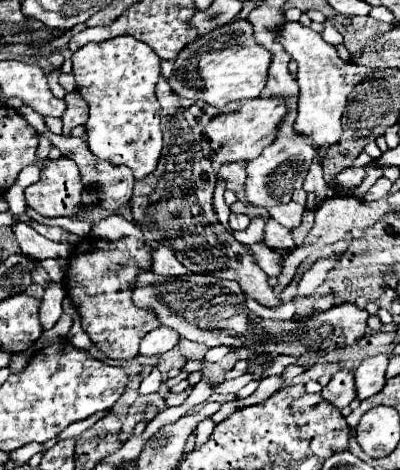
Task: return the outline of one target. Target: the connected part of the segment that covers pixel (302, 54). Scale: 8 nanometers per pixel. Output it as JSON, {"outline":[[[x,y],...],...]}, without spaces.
{"outline":[[[285,20],[275,40],[285,48],[285,52],[299,64],[297,84],[299,84],[299,116],[295,120],[295,128],[301,134],[307,134],[313,140],[315,148],[331,146],[341,138],[341,114],[347,104],[347,96],[353,90],[353,84],[373,76],[371,68],[343,62],[337,56],[337,50],[327,44],[321,34],[313,32],[311,28],[301,26],[301,22]]]}

